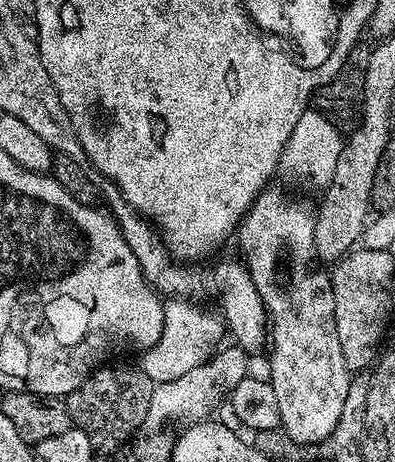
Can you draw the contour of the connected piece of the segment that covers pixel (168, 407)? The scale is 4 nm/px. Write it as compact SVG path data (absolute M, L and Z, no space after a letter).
M237 346L223 347L213 358L206 361L205 364L195 366L188 370L188 374L183 374L181 378L175 378L173 382L164 382L154 385L152 402L146 415L146 424L151 429L158 430L165 420L178 420L181 416L187 416L187 421L205 421L211 415L215 407L214 387L232 389L239 385L242 379L248 376L251 371L251 357L243 348Z

